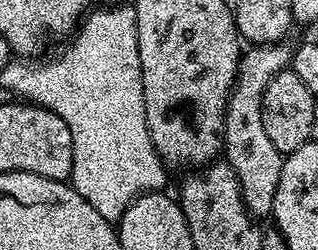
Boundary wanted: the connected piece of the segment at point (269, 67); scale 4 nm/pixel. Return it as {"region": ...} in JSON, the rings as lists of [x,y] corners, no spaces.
{"region":[[[288,41],[278,43],[257,43],[249,46],[241,54],[236,70],[236,84],[228,98],[224,110],[224,134],[222,136],[222,155],[234,169],[238,185],[242,189],[242,201],[248,214],[253,217],[271,216],[274,193],[278,189],[278,177],[282,177],[285,156],[274,149],[274,144],[262,126],[262,97],[266,85],[274,81],[277,73],[285,70],[292,61],[293,44]]]}

